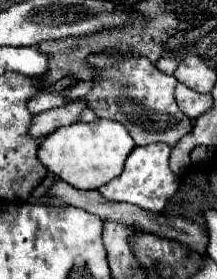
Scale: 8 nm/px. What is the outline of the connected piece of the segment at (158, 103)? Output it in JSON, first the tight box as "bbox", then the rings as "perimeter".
{"bbox":[86,54,192,146],"perimeter":[[[100,54],[90,56],[90,64],[98,68],[100,74],[94,80],[94,88],[86,96],[88,106],[96,112],[98,118],[122,122],[130,130],[136,146],[152,142],[164,142],[168,146],[174,146],[182,136],[192,130],[192,120],[188,116],[182,116],[174,100],[174,88],[178,80],[160,72],[148,58],[116,58]]]}

